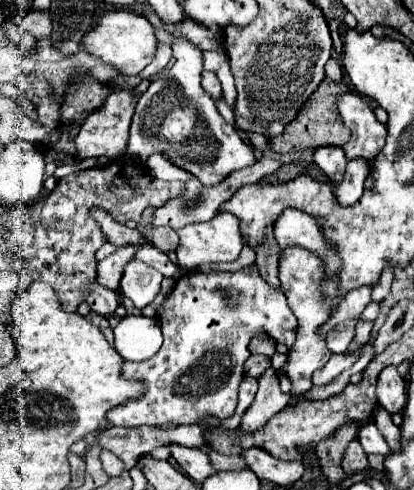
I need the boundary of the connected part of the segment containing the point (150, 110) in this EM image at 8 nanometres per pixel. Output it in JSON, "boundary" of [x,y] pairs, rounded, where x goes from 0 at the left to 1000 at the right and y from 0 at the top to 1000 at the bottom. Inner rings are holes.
{"boundary":[[[401,51],[401,59],[425,71],[425,88],[415,92],[425,129],[333,202],[300,316],[329,337],[353,337],[367,316],[386,312],[435,345],[473,357],[493,378],[522,378],[551,353],[614,333],[614,304],[536,243],[522,210],[488,182],[488,104],[440,80],[415,51]]]}

